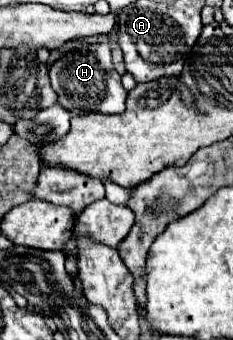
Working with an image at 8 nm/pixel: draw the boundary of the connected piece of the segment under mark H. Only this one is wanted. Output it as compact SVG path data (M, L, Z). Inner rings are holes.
M92 45L66 53L50 67L50 83L58 93L58 103L72 115L82 113L124 113L126 89L122 87L120 73L112 65L112 53L108 45Z

